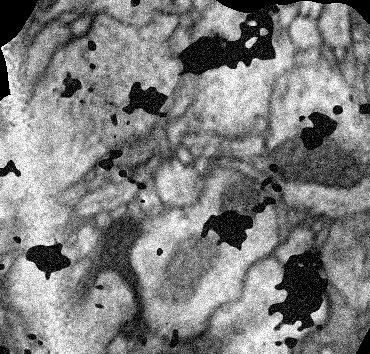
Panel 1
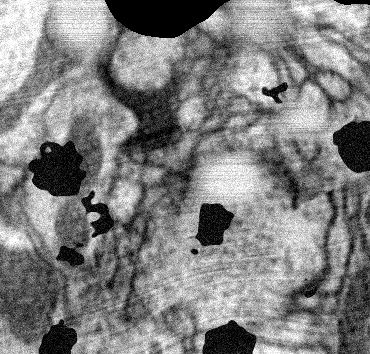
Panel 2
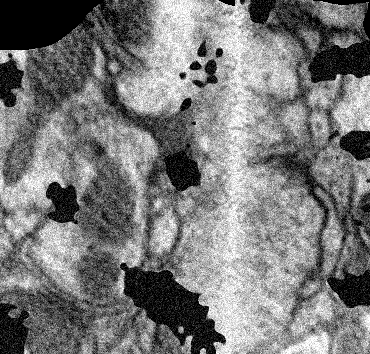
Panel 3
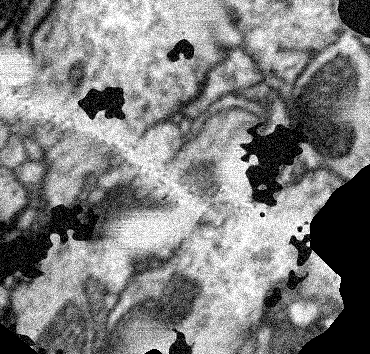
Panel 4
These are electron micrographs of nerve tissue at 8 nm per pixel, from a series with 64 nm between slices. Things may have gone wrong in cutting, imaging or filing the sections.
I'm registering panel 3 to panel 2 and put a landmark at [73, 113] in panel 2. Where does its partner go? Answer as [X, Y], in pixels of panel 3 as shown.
[92, 140]

